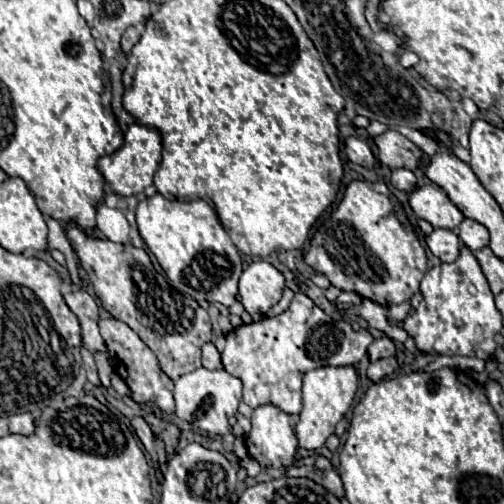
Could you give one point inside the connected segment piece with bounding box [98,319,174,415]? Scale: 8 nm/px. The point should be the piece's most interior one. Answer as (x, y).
(133, 359)

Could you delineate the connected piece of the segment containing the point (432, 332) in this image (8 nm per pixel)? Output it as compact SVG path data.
M466 245L460 247L460 255L456 261L434 265L424 275L424 279L420 283L420 293L422 293L420 305L416 309L412 309L402 323L402 327L410 333L410 337L414 337L416 347L420 351L426 351L430 355L468 355L468 357L480 357L480 359L492 357L492 353L496 349L494 335L502 331L502 315L494 305L494 295L478 265L478 259L472 255L472 251Z

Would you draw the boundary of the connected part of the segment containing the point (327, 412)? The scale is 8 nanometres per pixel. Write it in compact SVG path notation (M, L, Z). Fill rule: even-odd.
M352 365L344 367L318 367L304 375L304 409L300 413L300 421L294 427L300 447L320 449L324 441L334 433L336 423L350 409L354 395L358 389L358 375Z

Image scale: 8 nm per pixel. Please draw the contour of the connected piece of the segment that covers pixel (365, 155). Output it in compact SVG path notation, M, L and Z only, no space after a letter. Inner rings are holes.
M346 137L344 139L344 153L356 165L362 165L366 169L370 169L374 165L374 155L372 155L368 143L358 139L358 137Z

